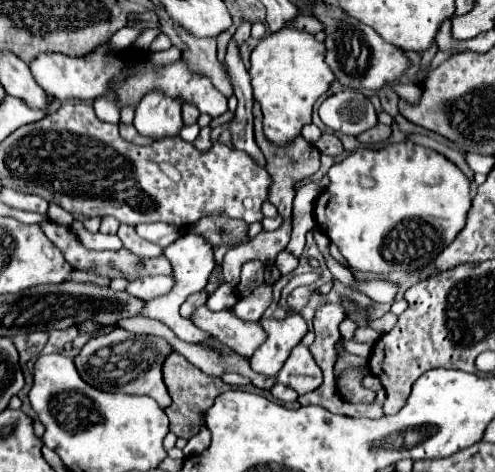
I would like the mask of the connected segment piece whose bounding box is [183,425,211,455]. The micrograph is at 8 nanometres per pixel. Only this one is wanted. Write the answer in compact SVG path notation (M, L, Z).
M203 425L201 431L187 441L183 453L185 453L185 455L197 455L197 453L205 451L205 449L209 447L209 443L211 443L211 431L207 429L207 425Z

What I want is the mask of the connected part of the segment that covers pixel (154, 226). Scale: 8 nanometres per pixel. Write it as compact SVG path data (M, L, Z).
M143 223L143 225L137 225L135 229L143 239L157 243L161 247L171 245L179 235L183 235L181 229L173 229L173 225L161 225L161 223L147 223L147 225Z

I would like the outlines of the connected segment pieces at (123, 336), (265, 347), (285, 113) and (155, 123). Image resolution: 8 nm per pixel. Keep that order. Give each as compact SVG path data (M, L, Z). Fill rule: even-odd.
M115 327L111 331L101 331L93 335L79 355L75 357L75 367L83 381L97 389L105 391L121 391L121 393L133 393L133 395L149 395L153 397L161 409L171 405L171 397L167 393L167 387L163 383L163 363L167 355L173 351L173 347L157 335L135 335L127 329Z
M299 313L287 315L283 321L261 319L261 325L267 331L267 341L253 353L251 369L263 375L277 375L291 349L307 333L307 325Z
M281 29L261 39L251 53L251 85L255 101L263 111L263 133L267 141L285 147L301 135L301 129L311 123L311 109L319 95L323 95L333 73L325 65L325 45L315 41L313 35L297 29Z
M147 93L135 109L133 125L139 135L153 141L177 137L183 127L181 101L169 101L161 93Z

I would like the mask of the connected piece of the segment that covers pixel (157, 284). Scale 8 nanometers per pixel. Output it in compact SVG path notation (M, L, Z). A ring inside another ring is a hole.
M149 275L149 277L139 277L129 283L127 291L133 293L135 297L149 301L161 295L167 295L175 285L173 277L161 277L161 275Z

